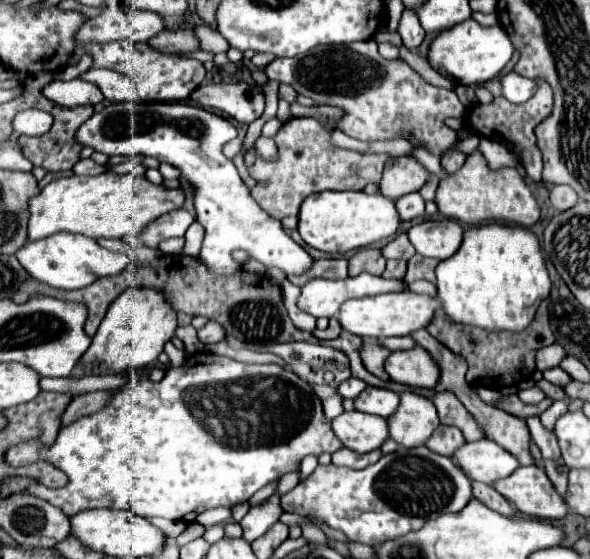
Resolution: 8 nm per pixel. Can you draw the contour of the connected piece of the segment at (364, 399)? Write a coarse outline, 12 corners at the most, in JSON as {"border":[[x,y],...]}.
{"border":[[367,385],[355,397],[355,409],[389,417],[399,395]]}

